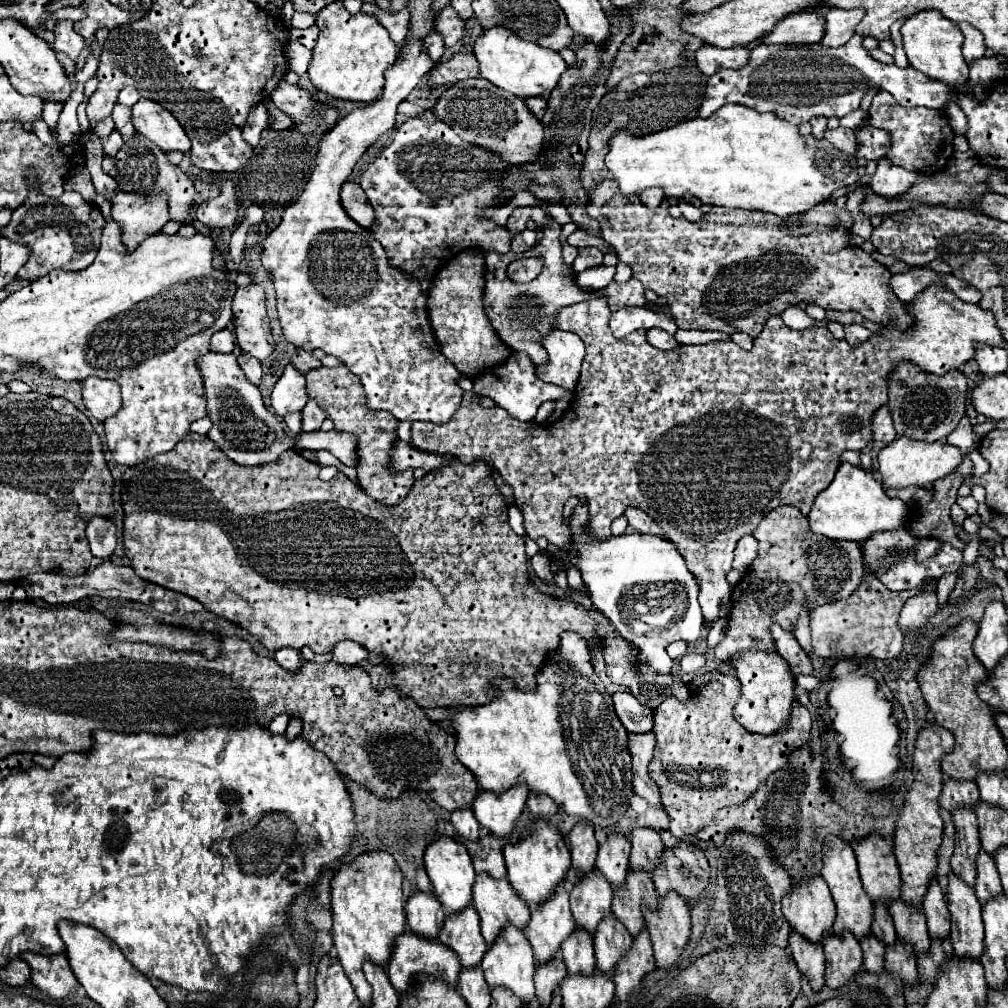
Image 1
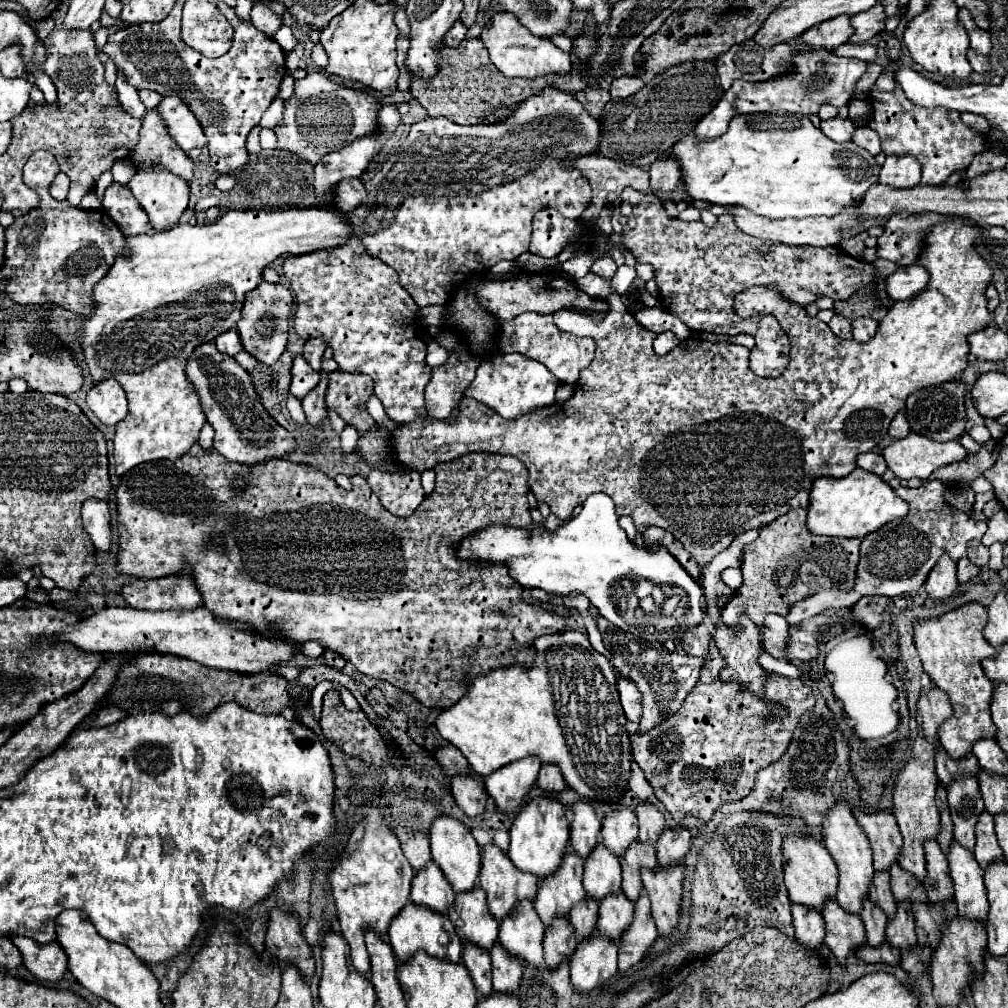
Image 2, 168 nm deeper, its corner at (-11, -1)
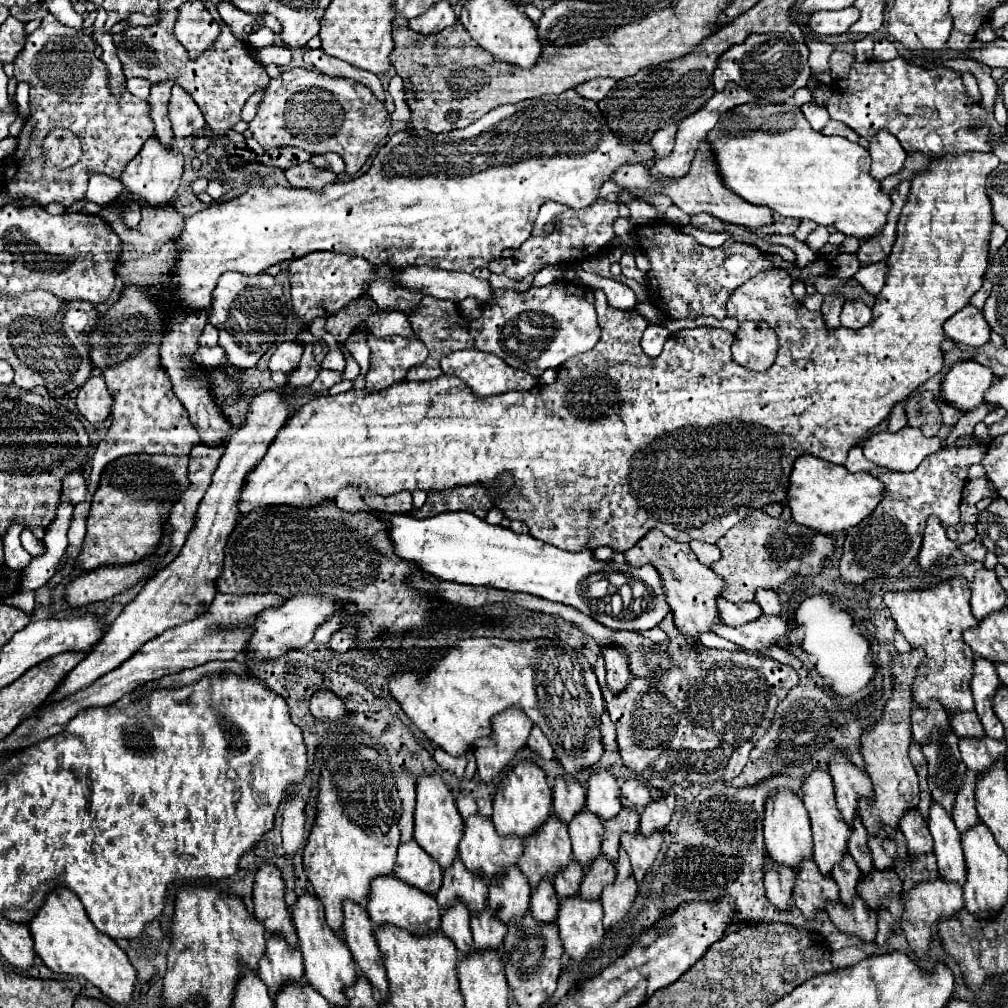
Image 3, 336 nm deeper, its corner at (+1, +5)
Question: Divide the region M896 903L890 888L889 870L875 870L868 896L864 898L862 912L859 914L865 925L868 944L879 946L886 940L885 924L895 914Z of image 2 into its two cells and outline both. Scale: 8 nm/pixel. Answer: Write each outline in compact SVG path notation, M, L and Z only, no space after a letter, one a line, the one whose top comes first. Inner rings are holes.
M889 870L874 871L872 882L869 887L868 896L874 904L878 905L888 918L895 914L895 900L894 894L890 888Z
M869 896L864 898L862 912L859 917L864 922L868 944L879 946L881 942L886 940L885 924L888 922L888 917L878 905L873 903Z

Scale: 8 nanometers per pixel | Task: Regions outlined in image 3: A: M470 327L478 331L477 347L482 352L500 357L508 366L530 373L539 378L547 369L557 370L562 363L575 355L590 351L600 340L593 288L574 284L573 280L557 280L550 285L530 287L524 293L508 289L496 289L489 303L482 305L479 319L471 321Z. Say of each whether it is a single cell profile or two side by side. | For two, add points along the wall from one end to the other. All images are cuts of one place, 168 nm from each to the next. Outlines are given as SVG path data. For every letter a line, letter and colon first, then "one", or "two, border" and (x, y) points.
A: one

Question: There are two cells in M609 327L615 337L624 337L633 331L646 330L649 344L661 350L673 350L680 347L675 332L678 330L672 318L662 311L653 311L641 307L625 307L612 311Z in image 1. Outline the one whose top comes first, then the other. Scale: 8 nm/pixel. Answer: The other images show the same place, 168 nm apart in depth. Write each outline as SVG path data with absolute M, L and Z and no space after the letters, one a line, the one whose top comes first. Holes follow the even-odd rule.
M625 307L612 311L610 314L609 327L615 337L624 337L633 331L640 329L649 330L658 327L674 334L678 330L672 318L668 318L662 311L653 311L641 307Z
M650 328L646 331L646 338L649 344L661 350L673 350L680 347L678 339L675 339L675 335L669 334L669 332L662 330L662 328Z

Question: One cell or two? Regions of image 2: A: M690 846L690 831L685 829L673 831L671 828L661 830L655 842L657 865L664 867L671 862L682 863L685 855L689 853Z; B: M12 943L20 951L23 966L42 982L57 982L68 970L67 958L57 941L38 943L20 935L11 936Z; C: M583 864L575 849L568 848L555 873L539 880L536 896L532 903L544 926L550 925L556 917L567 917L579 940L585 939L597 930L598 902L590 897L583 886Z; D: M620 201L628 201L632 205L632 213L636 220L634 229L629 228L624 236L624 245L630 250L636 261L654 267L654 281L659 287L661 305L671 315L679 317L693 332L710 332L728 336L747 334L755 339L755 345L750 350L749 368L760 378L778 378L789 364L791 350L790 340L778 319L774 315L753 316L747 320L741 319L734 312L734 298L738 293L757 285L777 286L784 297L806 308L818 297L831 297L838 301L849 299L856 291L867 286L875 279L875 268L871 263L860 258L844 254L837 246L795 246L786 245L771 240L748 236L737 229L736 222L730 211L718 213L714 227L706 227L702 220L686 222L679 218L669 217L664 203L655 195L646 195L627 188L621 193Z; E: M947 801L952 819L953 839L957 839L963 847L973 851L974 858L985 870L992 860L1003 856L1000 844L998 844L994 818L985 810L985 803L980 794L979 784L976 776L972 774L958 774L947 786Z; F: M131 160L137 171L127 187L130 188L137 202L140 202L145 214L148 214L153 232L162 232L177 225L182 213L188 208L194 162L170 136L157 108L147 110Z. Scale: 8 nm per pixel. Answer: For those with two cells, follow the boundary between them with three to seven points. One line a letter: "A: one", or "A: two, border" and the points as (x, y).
A: one
B: one
C: two, border (586, 893), (567, 912), (567, 916)
D: one
E: two, border (984, 809), (977, 817), (975, 823), (973, 850)
F: two, border (137, 169), (145, 169), (153, 163), (159, 163), (189, 182)

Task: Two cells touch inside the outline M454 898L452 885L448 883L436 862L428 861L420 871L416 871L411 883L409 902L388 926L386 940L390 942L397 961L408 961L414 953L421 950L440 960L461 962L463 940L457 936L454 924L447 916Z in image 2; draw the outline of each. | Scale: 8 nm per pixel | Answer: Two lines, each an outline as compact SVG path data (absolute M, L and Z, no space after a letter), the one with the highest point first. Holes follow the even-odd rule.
M433 860L416 871L411 883L409 902L447 914L455 898L455 891Z
M408 902L397 917L390 921L386 940L390 942L399 962L408 961L419 950L440 960L454 963L462 960L463 940L457 936L454 924L449 921L447 914L440 914L433 909L424 907L424 905Z

